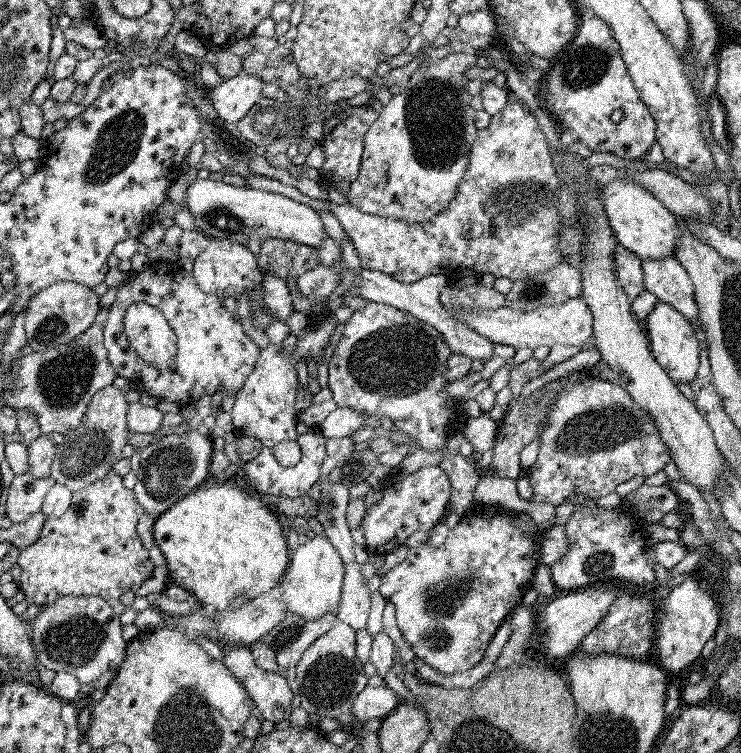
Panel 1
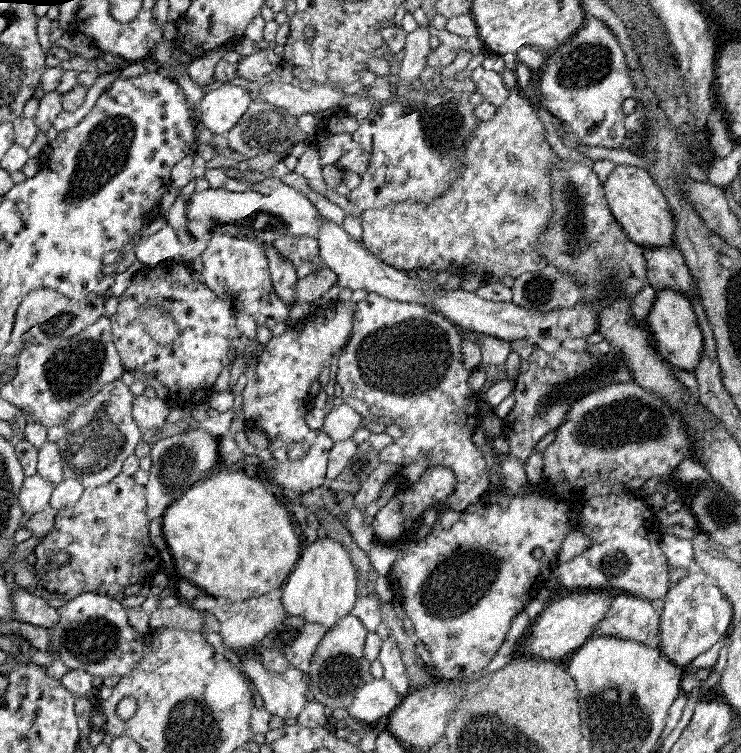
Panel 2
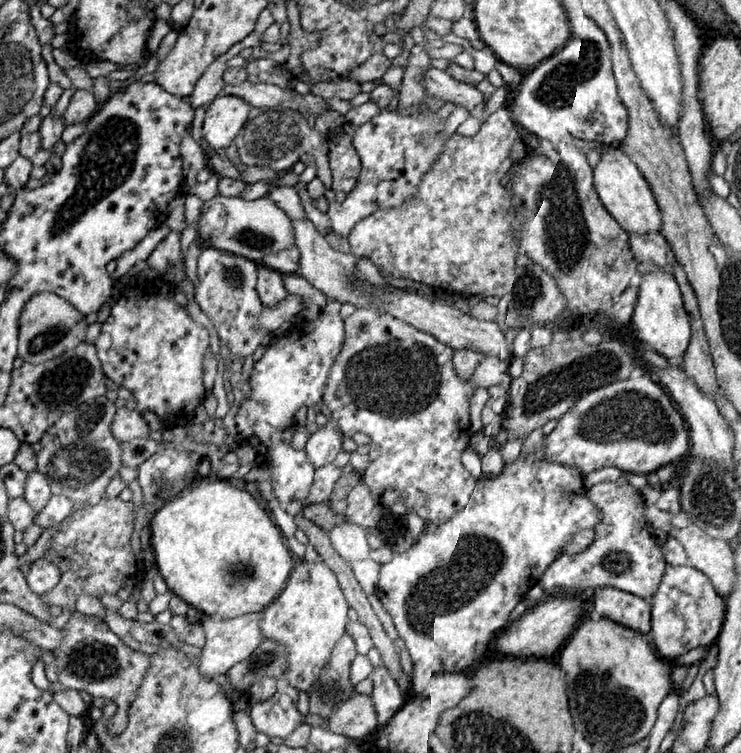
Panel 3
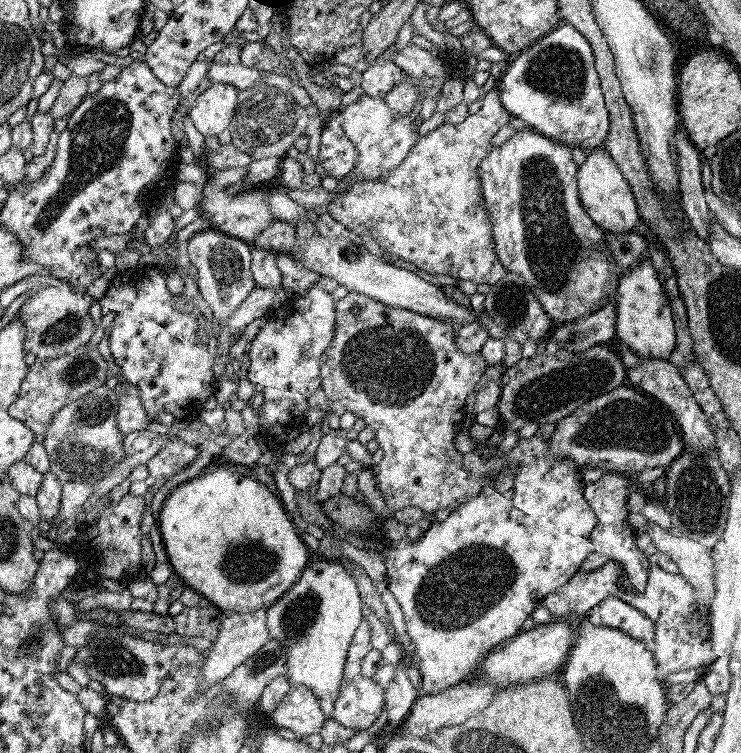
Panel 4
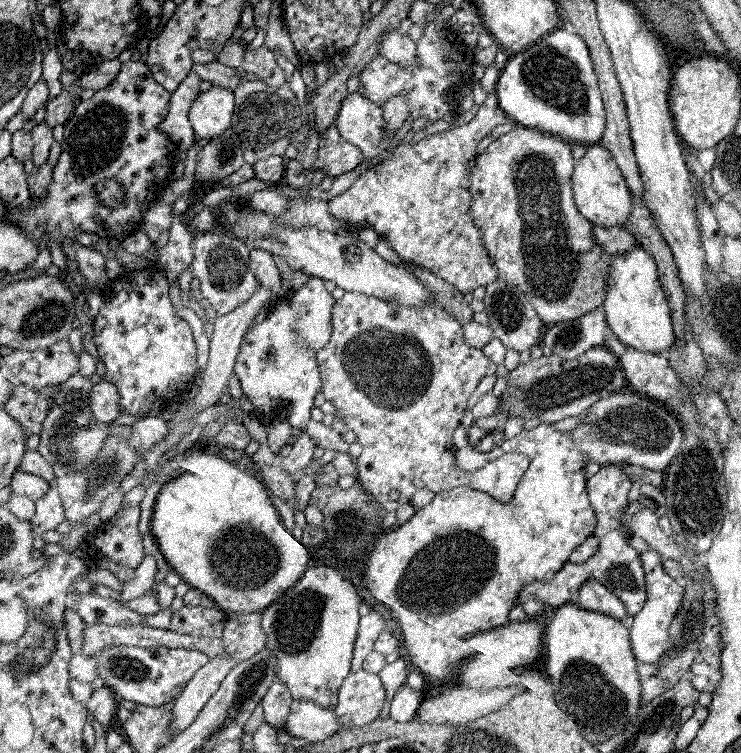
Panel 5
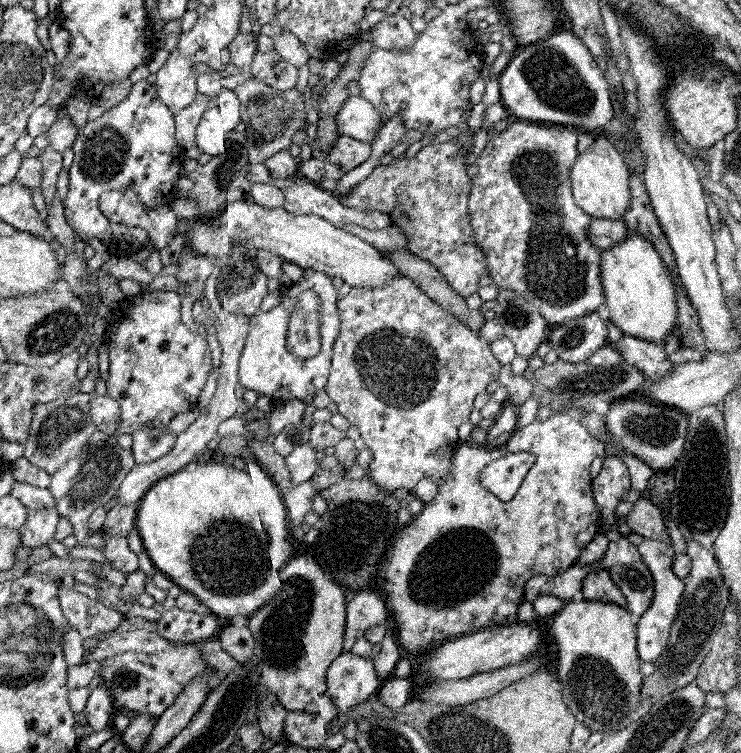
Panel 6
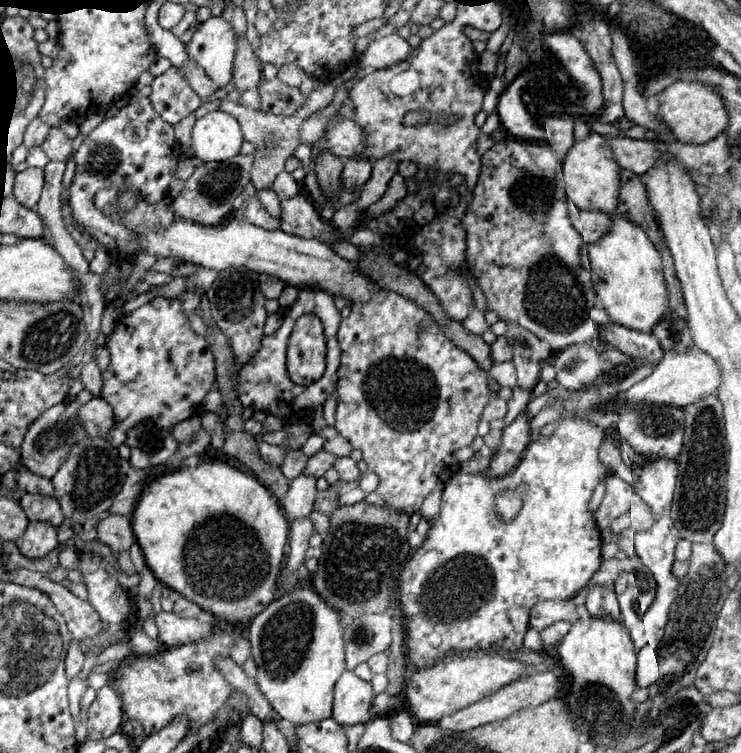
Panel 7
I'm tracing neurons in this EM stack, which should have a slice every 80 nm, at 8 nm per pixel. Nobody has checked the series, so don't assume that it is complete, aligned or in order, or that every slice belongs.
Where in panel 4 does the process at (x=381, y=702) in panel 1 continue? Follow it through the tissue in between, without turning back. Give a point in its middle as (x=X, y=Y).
(x=362, y=702)

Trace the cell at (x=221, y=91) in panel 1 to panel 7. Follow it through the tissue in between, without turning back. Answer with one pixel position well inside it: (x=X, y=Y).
(x=217, y=137)

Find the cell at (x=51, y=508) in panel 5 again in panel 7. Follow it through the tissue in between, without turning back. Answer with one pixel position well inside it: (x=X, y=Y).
(x=39, y=539)

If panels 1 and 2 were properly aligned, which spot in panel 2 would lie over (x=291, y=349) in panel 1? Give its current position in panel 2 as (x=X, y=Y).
(x=300, y=343)

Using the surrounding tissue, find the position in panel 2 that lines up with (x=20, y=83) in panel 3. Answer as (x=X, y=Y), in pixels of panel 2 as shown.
(x=13, y=77)

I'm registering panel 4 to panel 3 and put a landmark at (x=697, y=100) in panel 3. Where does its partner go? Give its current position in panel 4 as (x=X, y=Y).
(x=686, y=107)

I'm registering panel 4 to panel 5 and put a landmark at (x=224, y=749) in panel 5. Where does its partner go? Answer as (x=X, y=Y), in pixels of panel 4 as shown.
(x=224, y=748)

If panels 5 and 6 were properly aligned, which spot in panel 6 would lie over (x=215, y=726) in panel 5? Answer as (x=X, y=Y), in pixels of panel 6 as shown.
(x=207, y=729)

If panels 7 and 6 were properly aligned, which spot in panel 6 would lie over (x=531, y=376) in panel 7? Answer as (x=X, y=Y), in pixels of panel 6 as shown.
(x=528, y=353)

